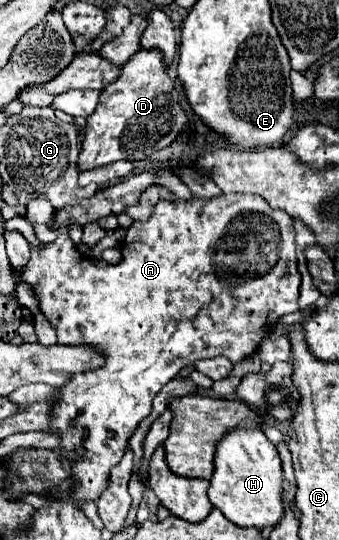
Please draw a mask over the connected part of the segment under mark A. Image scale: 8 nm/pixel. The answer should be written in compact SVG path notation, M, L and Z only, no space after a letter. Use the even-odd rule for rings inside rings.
M235 193L221 194L220 197L214 197L214 199L196 199L194 197L190 201L182 201L182 199L176 199L174 203L162 201L162 203L158 203L158 207L154 209L154 215L148 221L144 221L144 223L134 221L134 225L126 233L124 245L126 247L122 247L124 249L122 263L118 263L114 267L96 269L90 259L86 259L84 255L80 255L74 249L74 243L68 237L68 227L64 227L62 231L58 231L58 239L54 243L44 245L44 249L32 249L30 263L26 265L26 271L22 271L24 283L28 283L36 293L40 311L46 315L50 325L56 329L58 343L62 343L62 345L90 345L104 357L104 365L100 369L88 371L88 373L78 373L78 375L74 375L74 379L68 379L56 391L58 397L56 397L56 403L52 405L52 411L50 411L48 431L56 433L60 437L60 449L66 451L66 457L68 457L72 469L78 469L78 471L70 471L70 479L78 485L74 485L74 487L58 485L58 487L52 489L52 495L56 499L74 501L80 509L84 507L86 501L96 501L102 495L102 491L108 487L110 469L120 463L120 459L124 457L124 453L128 449L128 439L134 435L140 421L150 415L152 399L168 381L172 381L180 373L182 367L186 367L186 365L190 365L198 359L212 359L212 357L218 357L218 355L224 355L232 363L238 363L238 361L242 361L242 359L246 359L246 357L250 357L258 351L262 337L268 331L274 329L274 325L280 321L280 317L298 311L300 273L298 273L298 259L296 259L296 245L294 245L294 221L286 215L286 211L270 209L267 201L258 195ZM78 449L82 449L80 455L76 453Z

